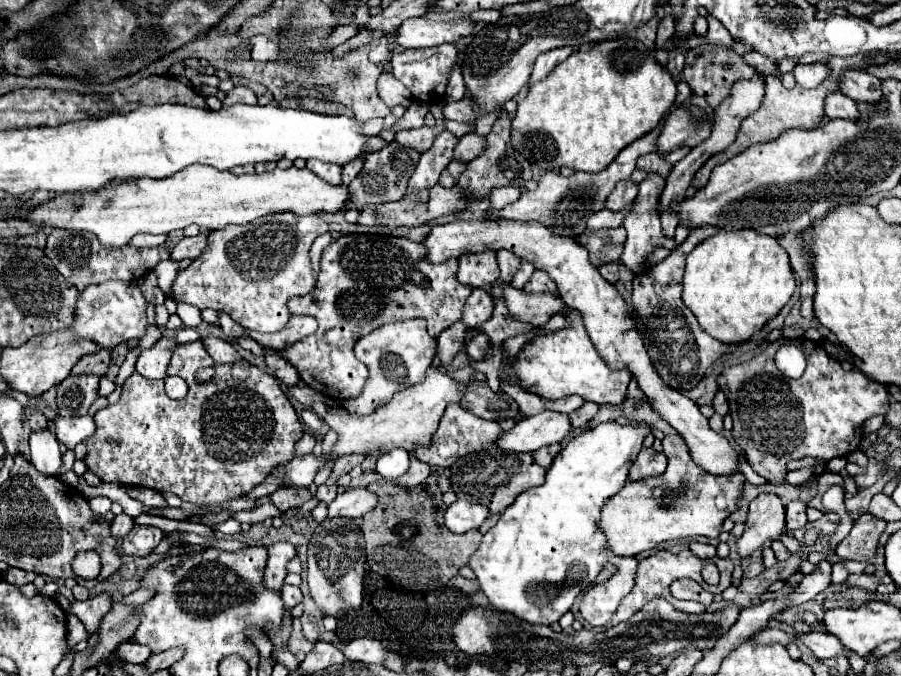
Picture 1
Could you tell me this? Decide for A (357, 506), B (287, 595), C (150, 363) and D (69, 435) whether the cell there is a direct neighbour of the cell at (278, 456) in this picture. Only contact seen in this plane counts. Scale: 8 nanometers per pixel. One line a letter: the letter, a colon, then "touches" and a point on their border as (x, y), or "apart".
A: apart
B: apart
C: touches (148, 378)
D: touches (94, 431)

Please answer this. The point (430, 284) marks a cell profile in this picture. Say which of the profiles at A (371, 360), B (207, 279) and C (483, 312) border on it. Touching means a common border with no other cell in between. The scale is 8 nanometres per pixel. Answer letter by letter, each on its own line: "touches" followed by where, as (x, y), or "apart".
A: touches (373, 330)
B: touches (299, 295)
C: touches (464, 304)

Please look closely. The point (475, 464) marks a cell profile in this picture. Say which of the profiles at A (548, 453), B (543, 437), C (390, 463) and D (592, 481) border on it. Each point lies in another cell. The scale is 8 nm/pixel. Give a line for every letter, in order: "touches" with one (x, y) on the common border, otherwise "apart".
A: touches (537, 462)
B: touches (511, 450)
C: apart
D: touches (525, 490)

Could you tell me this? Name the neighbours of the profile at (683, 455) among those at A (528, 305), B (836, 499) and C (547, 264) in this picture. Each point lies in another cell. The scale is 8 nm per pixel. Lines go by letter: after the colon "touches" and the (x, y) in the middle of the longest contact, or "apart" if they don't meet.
A: apart
B: apart
C: touches (699, 464)

